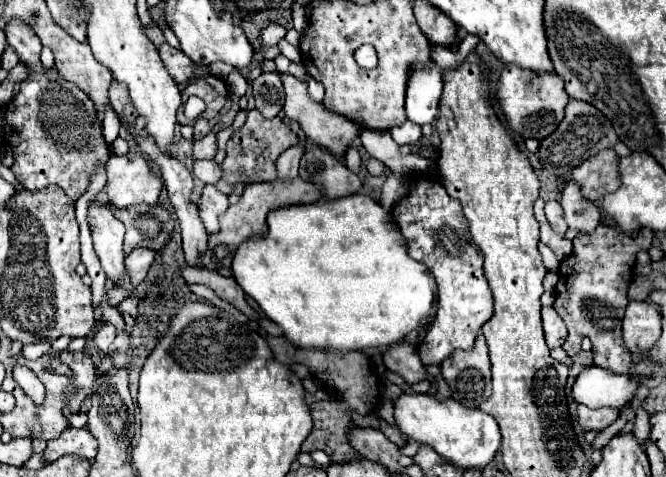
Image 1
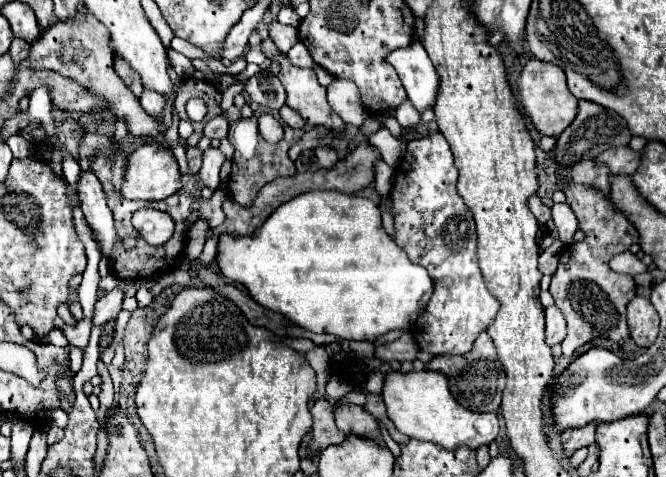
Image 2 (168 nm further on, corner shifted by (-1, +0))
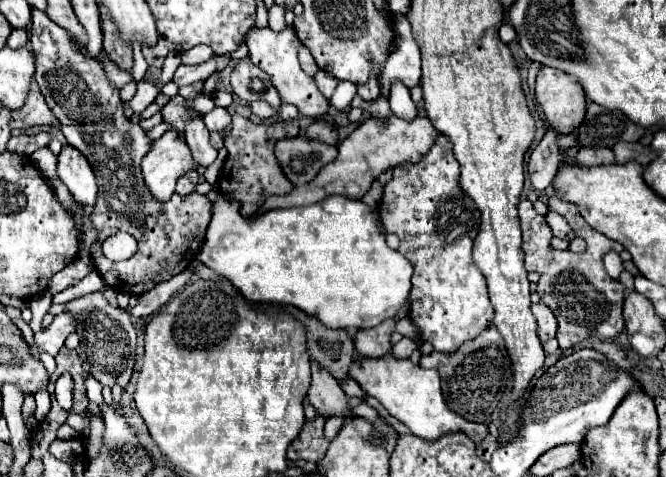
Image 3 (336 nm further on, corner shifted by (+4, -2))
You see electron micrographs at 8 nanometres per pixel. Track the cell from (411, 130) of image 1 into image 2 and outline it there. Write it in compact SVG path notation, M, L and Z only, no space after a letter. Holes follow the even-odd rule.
M405 100L399 108L397 108L397 112L395 112L395 118L399 120L399 124L401 124L401 128L415 128L419 122L421 122L421 116L419 116L419 112L415 110L415 106L409 102L409 100Z

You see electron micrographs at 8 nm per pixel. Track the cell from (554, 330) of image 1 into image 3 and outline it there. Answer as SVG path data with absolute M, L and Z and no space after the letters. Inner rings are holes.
M532 304L532 312L538 320L538 338L540 342L546 342L550 338L556 336L556 318L552 314L552 310L546 304Z

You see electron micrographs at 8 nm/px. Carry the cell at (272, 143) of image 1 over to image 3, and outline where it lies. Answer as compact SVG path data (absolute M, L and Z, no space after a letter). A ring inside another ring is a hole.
M238 114L232 116L232 130L224 138L224 146L228 148L228 158L222 166L220 178L218 178L218 192L228 198L240 202L240 214L244 218L250 218L260 204L270 196L270 194L286 194L292 188L292 182L286 178L286 174L280 168L280 162L274 154L274 144L284 138L296 138L300 128L298 120L290 122L274 122L274 124L254 124Z

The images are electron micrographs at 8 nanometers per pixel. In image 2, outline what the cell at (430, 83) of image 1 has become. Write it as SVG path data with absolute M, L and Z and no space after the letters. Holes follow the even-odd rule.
M413 38L413 42L407 48L399 48L387 56L387 62L397 70L409 100L413 106L423 112L425 108L435 104L437 88L439 88L439 76L423 48L423 44Z

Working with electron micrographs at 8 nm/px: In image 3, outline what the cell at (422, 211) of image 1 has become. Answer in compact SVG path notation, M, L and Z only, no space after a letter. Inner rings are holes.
M442 134L434 140L430 150L416 164L400 164L394 168L394 178L384 186L380 202L380 220L386 232L394 232L400 238L398 252L406 256L414 266L412 292L410 292L410 320L416 324L422 342L430 342L438 352L454 352L464 342L474 340L492 322L494 310L488 300L486 280L472 262L472 242L478 234L480 212L474 202L458 186L460 166L452 154L450 140Z

